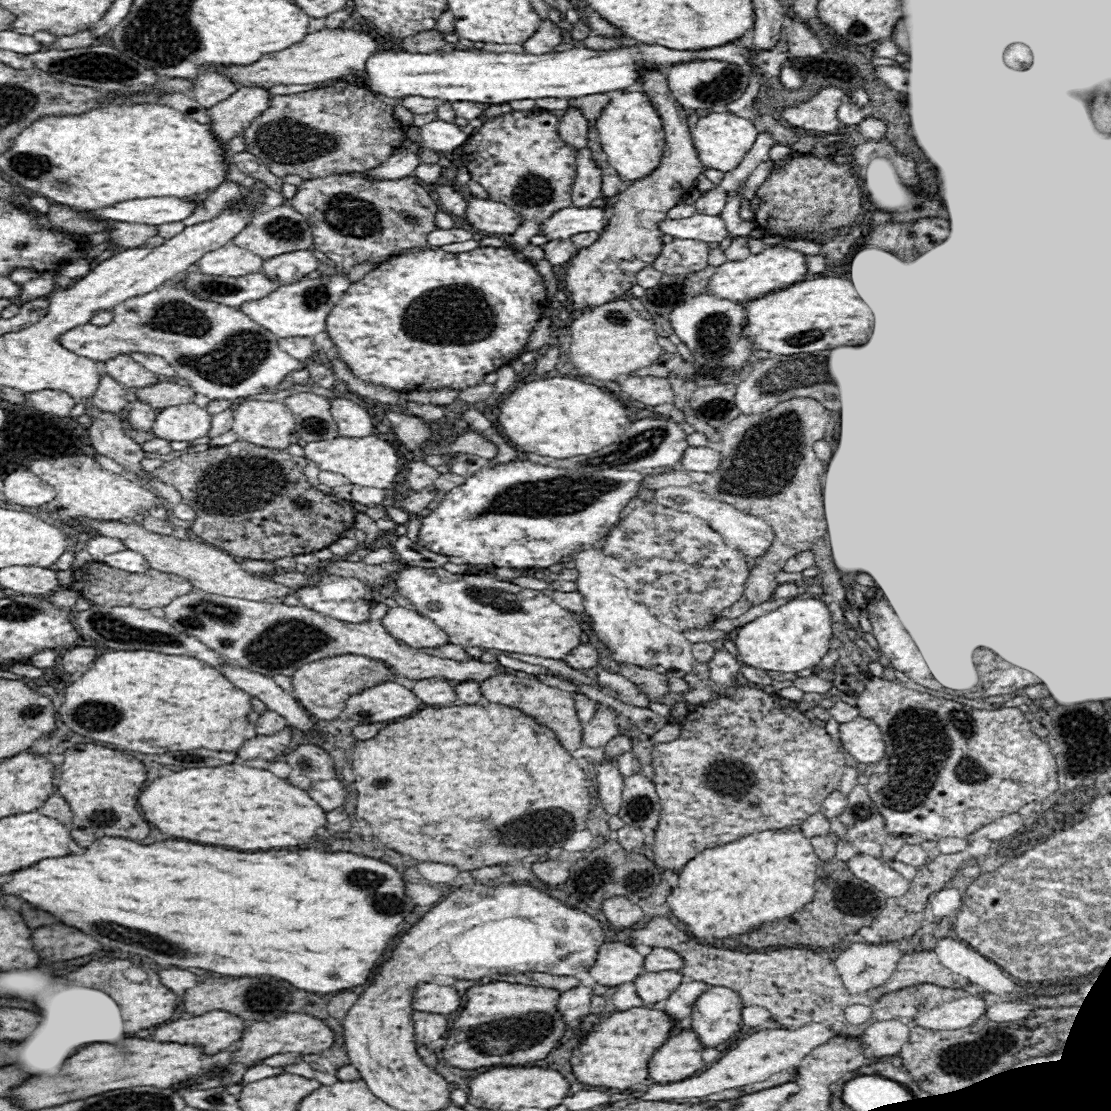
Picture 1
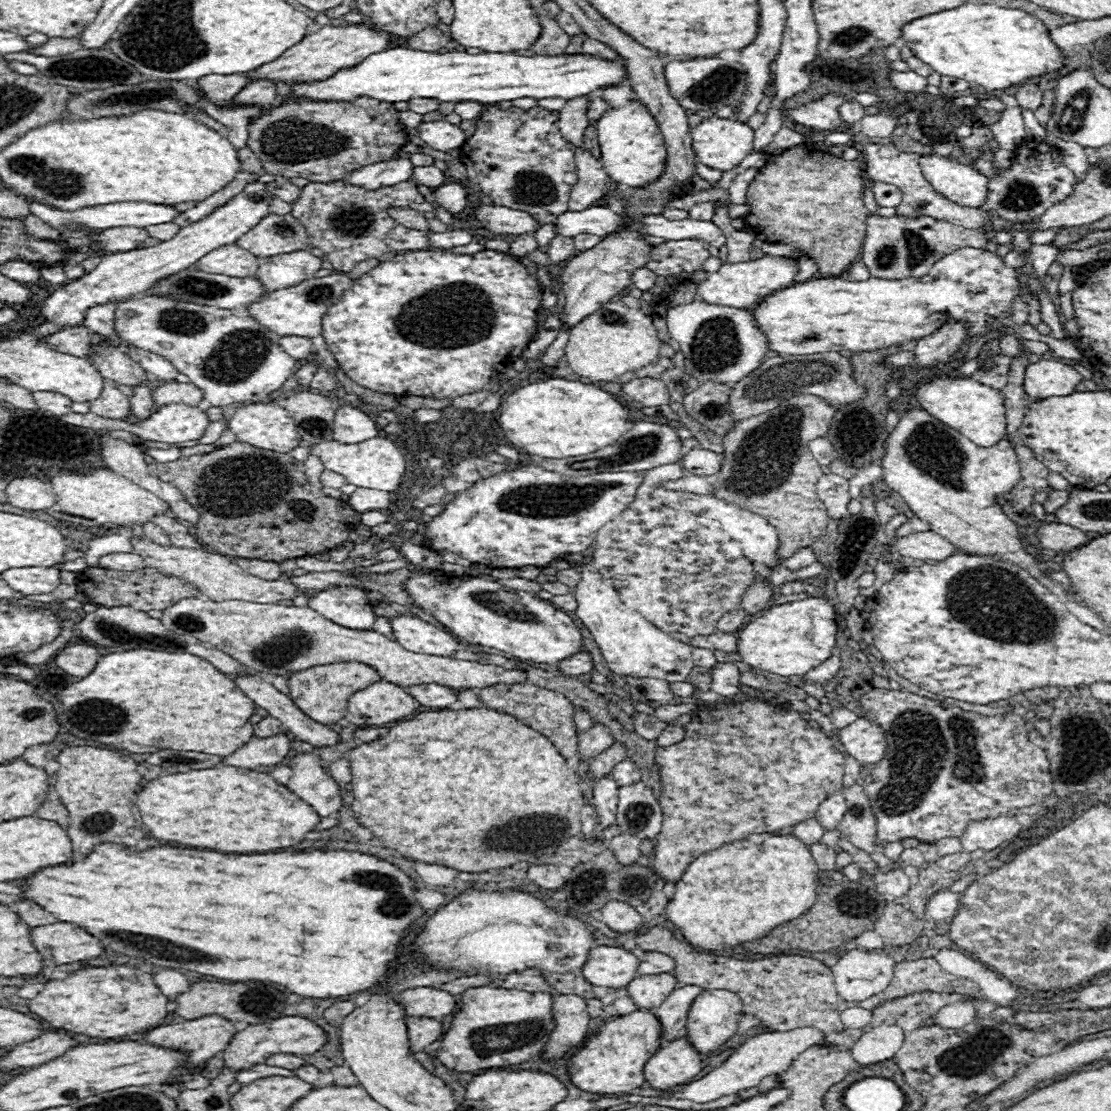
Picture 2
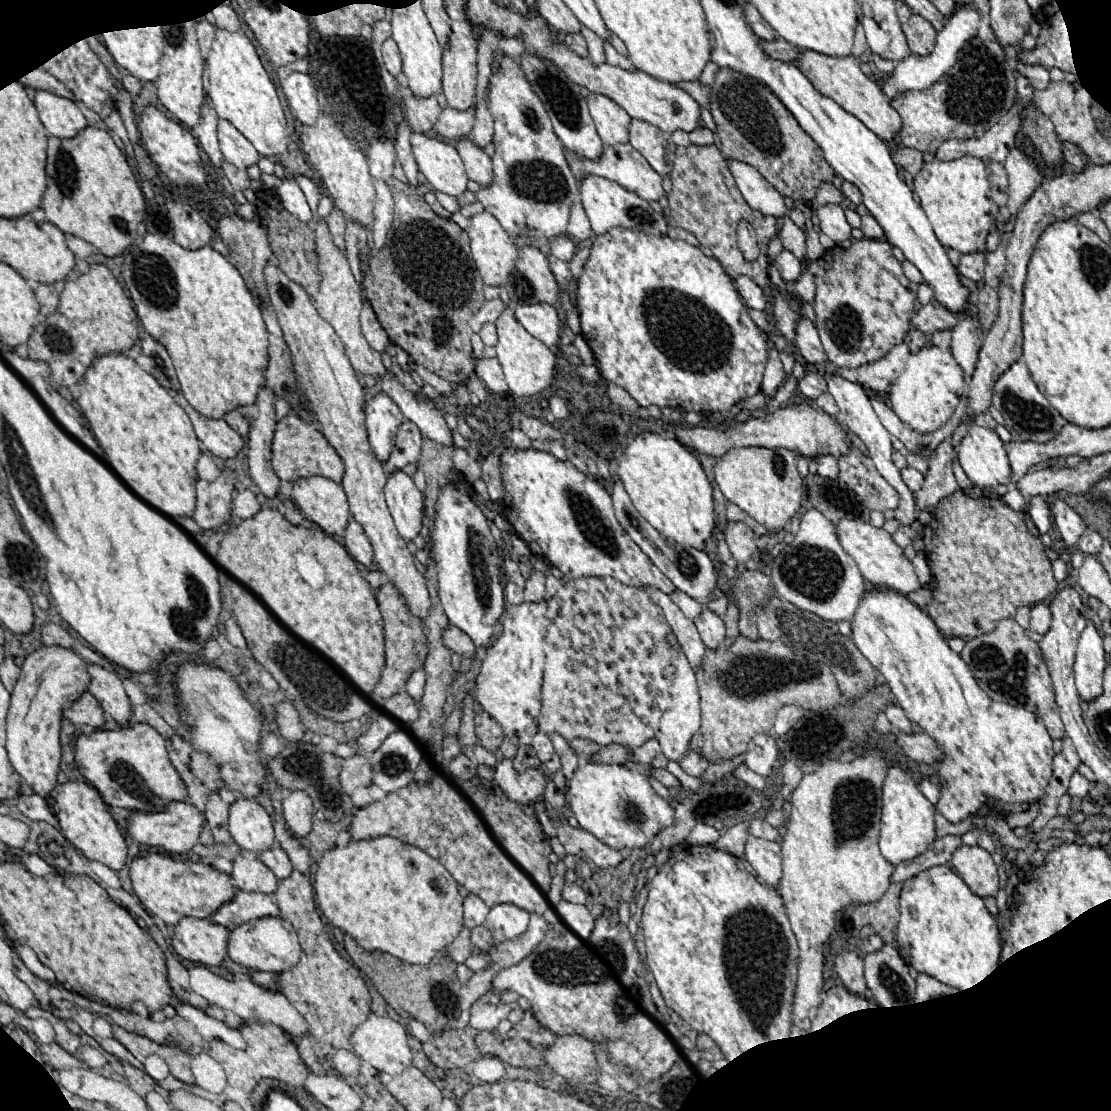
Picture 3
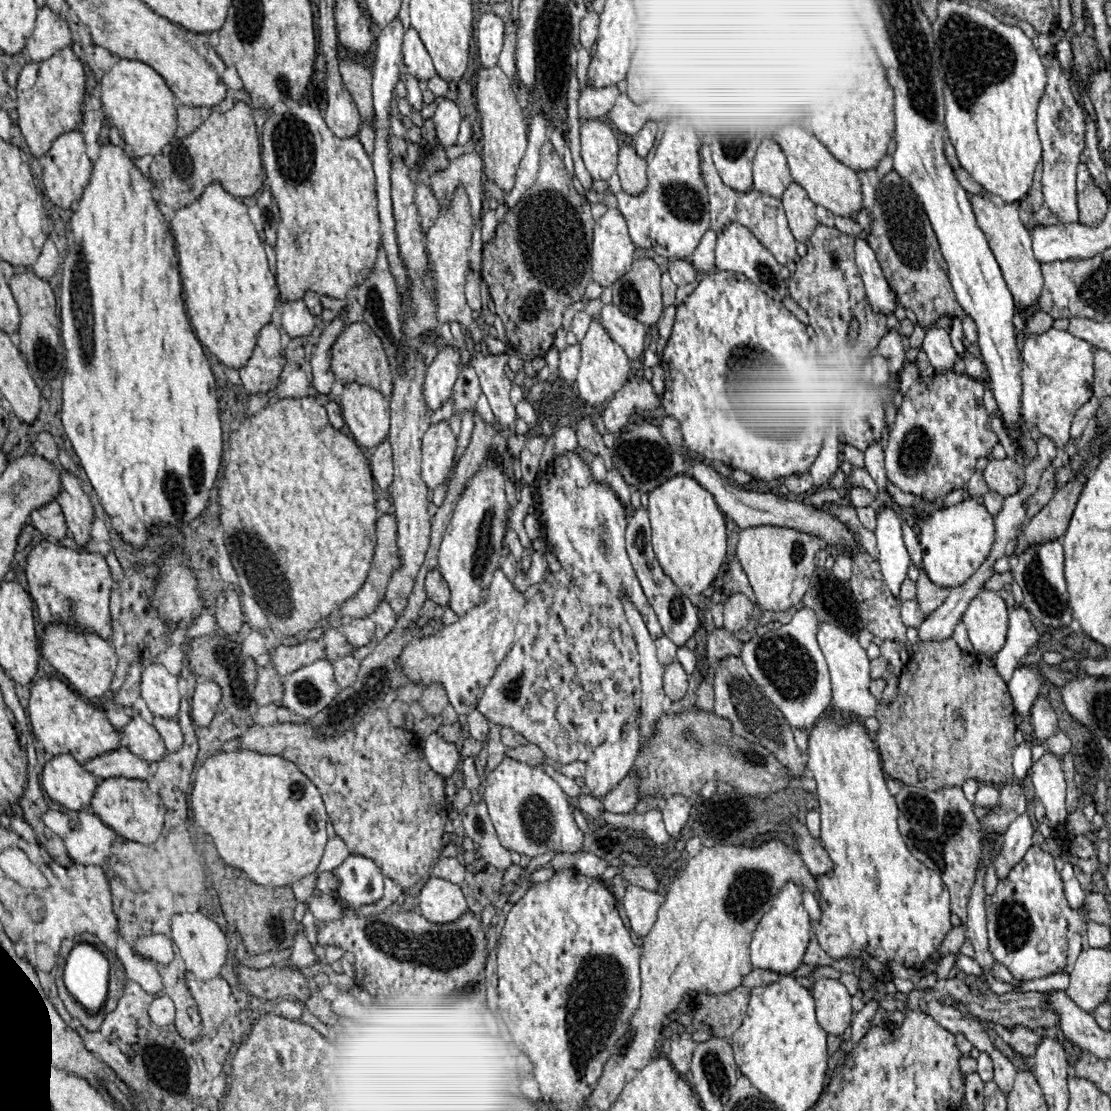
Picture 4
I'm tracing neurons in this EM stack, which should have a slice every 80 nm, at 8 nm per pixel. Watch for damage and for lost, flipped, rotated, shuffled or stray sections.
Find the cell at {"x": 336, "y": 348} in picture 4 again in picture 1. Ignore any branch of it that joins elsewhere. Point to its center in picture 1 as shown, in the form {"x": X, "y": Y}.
{"x": 322, "y": 688}

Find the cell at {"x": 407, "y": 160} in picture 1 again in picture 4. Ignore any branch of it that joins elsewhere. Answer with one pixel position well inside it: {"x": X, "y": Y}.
{"x": 878, "y": 297}

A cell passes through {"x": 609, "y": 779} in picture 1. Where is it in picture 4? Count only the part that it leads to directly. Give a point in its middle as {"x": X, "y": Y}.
{"x": 285, "y": 661}

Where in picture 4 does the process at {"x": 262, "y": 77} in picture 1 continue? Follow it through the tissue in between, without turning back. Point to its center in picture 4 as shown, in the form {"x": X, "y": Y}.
{"x": 1009, "y": 242}

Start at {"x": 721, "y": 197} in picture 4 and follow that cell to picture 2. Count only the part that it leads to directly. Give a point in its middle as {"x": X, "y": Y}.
{"x": 287, "y": 270}

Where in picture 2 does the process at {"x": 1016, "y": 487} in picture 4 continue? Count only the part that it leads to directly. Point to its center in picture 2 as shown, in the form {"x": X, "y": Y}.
{"x": 573, "y": 117}

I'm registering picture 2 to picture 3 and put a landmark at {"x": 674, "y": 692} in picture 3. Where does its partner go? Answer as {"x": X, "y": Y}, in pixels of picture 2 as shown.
{"x": 734, "y": 529}

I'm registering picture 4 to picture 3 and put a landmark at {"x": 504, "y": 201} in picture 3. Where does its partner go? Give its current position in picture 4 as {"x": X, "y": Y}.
{"x": 642, "y": 207}

